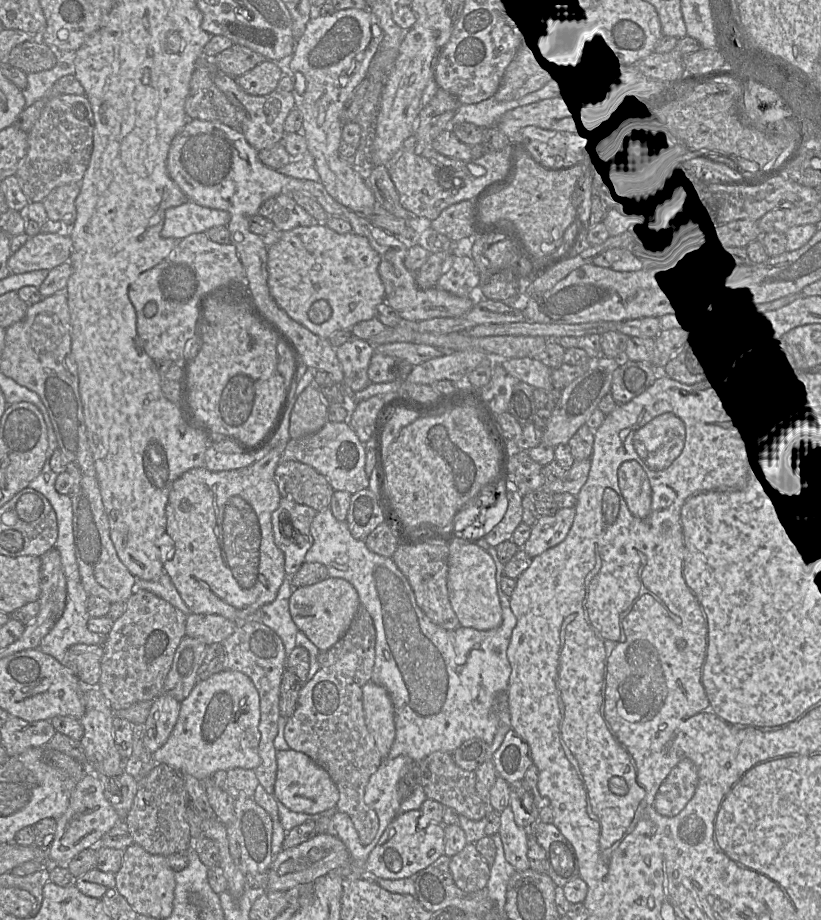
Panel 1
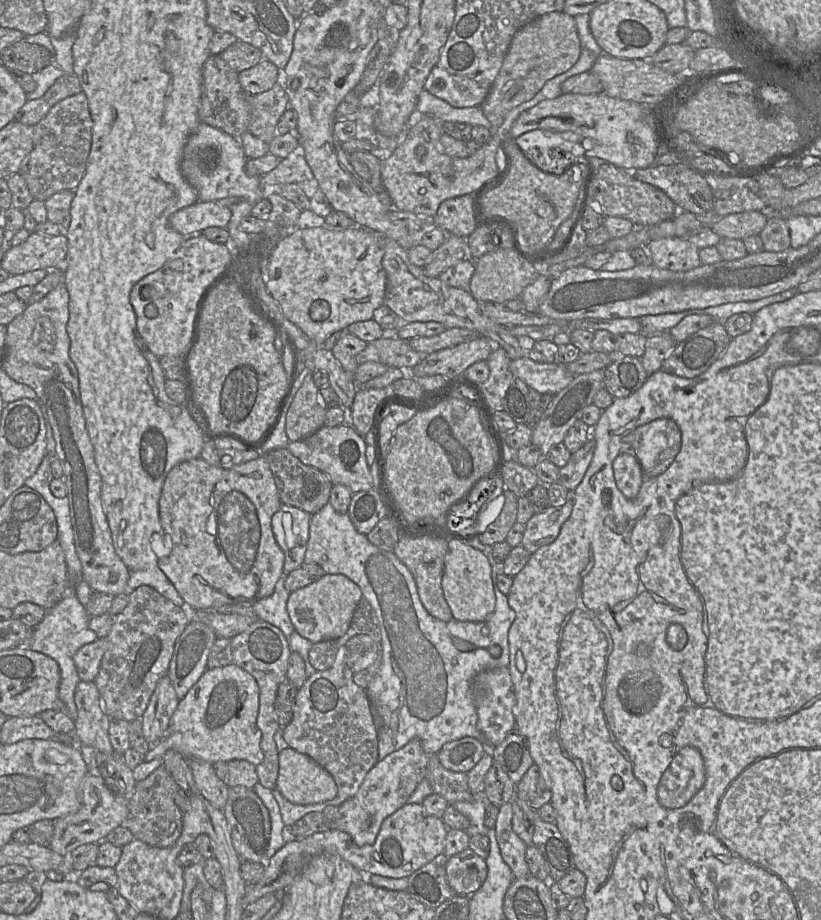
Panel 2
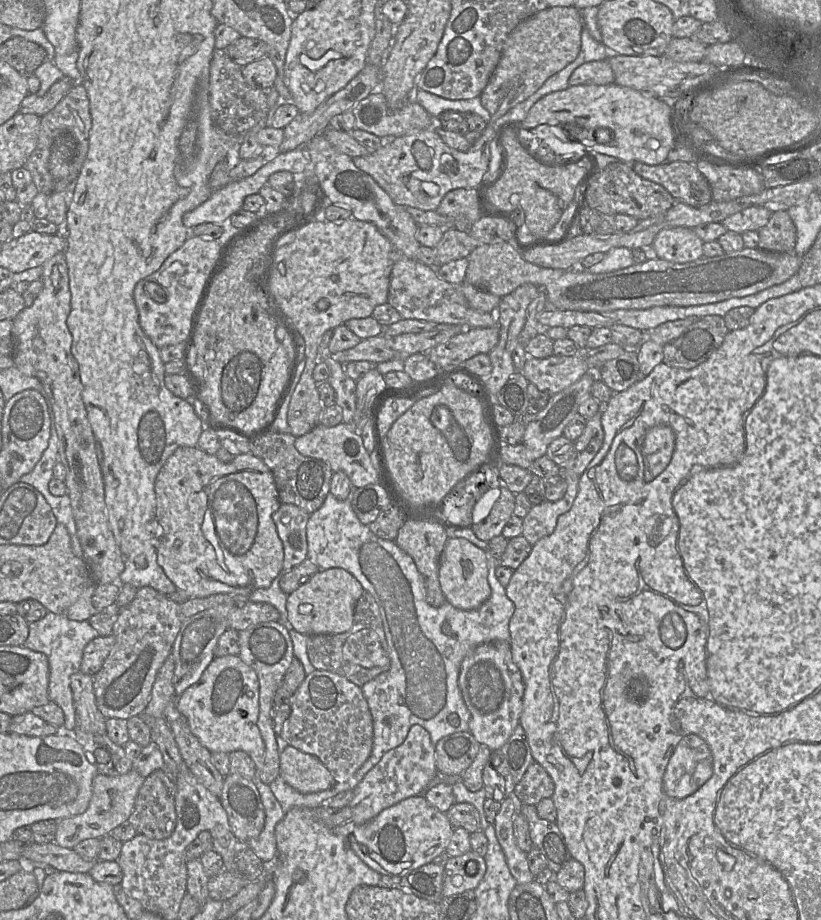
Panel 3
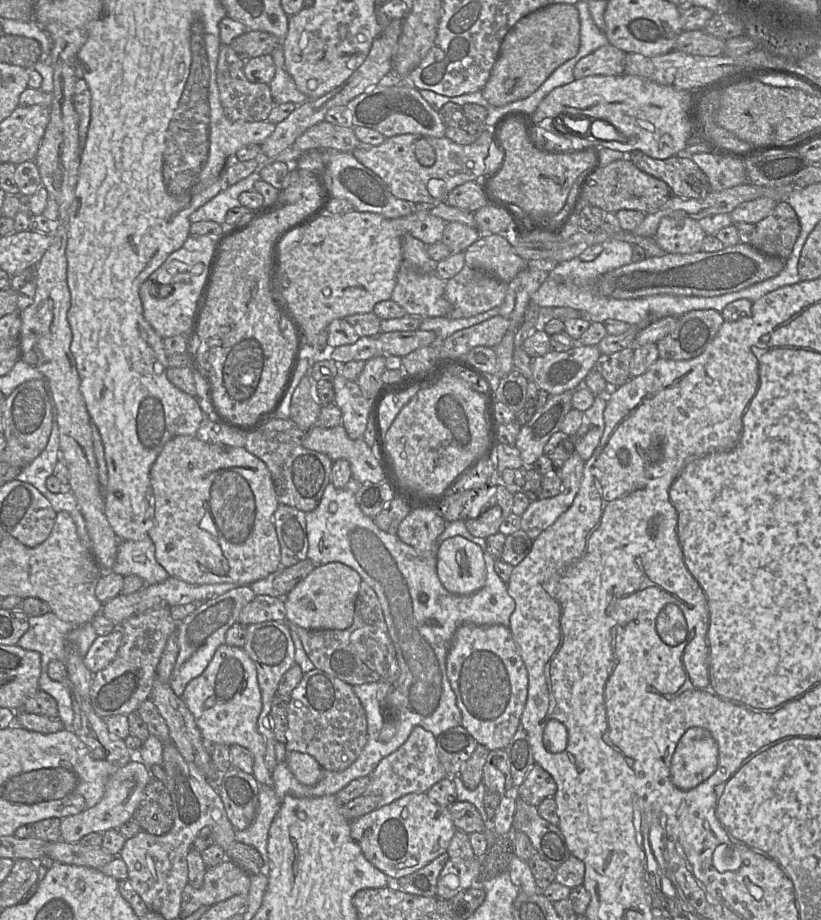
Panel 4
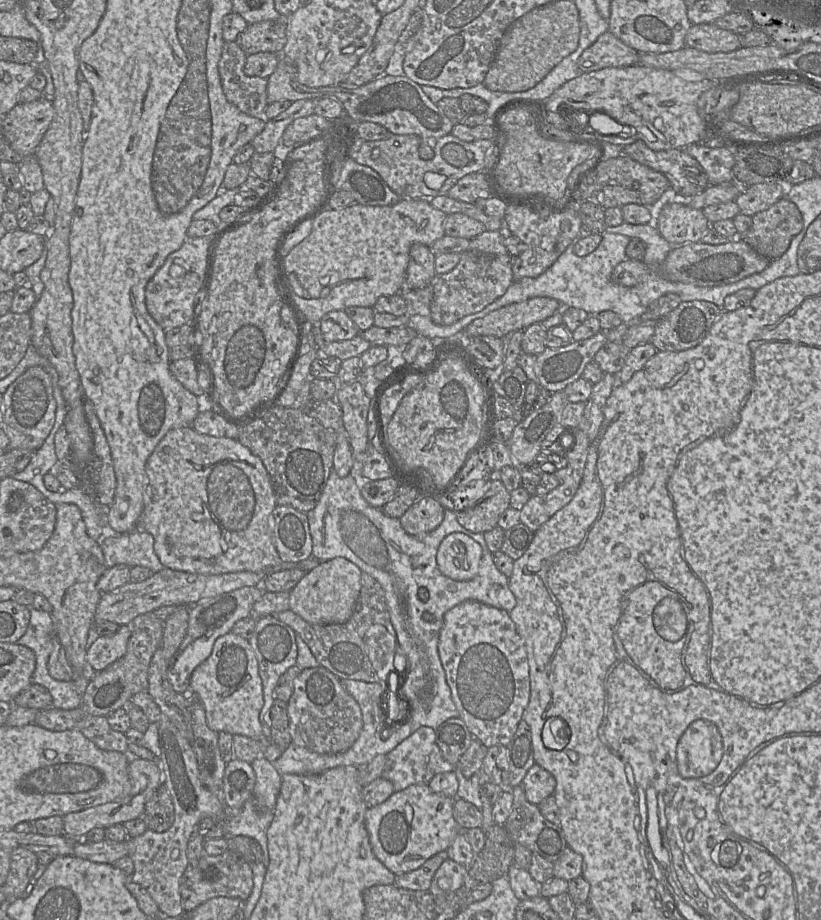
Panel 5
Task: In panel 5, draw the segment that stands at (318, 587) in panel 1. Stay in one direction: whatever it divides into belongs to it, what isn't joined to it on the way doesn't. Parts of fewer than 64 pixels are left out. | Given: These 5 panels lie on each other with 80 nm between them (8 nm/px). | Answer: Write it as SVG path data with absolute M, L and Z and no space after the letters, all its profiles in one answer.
M343 557L323 561L289 593L289 609L312 624L341 624L351 617L361 589L361 569Z

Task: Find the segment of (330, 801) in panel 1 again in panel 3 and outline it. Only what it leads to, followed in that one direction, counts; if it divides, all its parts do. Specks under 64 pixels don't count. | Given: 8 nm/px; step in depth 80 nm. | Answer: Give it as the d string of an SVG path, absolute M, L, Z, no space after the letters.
M289 745L280 753L280 776L303 794L327 790L336 783L316 756Z

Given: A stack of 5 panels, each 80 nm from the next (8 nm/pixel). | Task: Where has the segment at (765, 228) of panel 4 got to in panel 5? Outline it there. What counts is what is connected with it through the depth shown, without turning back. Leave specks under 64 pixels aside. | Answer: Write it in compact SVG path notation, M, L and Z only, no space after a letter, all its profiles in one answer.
M784 196L768 209L756 213L749 230L738 238L758 254L775 260L788 250L792 239L800 233L802 227L801 212Z

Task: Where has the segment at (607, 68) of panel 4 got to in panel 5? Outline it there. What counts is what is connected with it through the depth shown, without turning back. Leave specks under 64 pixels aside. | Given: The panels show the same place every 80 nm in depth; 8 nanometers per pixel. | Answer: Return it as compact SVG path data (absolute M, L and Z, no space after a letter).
M609 30L586 48L578 59L580 73L608 67L627 67L638 63L639 53L625 45Z

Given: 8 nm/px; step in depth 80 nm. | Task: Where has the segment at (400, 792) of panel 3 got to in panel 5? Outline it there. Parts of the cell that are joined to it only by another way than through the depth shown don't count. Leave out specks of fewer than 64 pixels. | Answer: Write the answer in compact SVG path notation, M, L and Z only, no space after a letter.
M421 726L386 755L381 777L389 780L396 792L414 784L428 784L436 774L455 771L455 769L454 765L443 758L436 742L435 729Z

